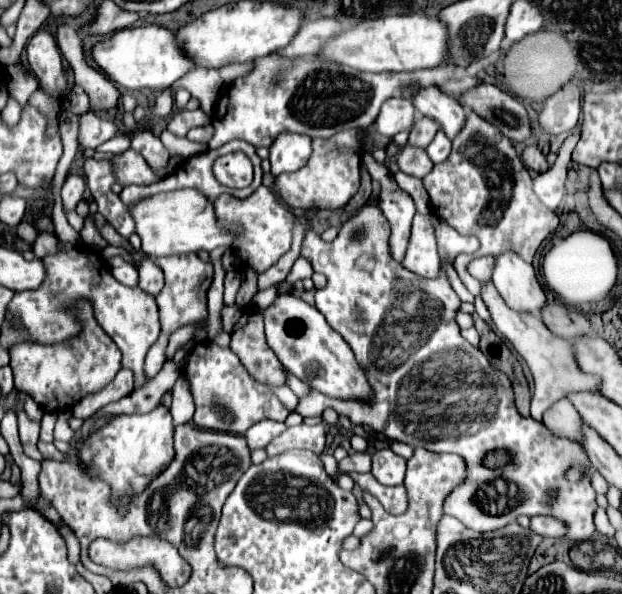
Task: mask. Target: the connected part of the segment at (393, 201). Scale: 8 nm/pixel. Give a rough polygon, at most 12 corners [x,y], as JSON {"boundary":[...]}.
{"boundary":[[369,152],[363,164],[381,182],[379,208],[389,222],[389,250],[405,256],[415,204]]}

